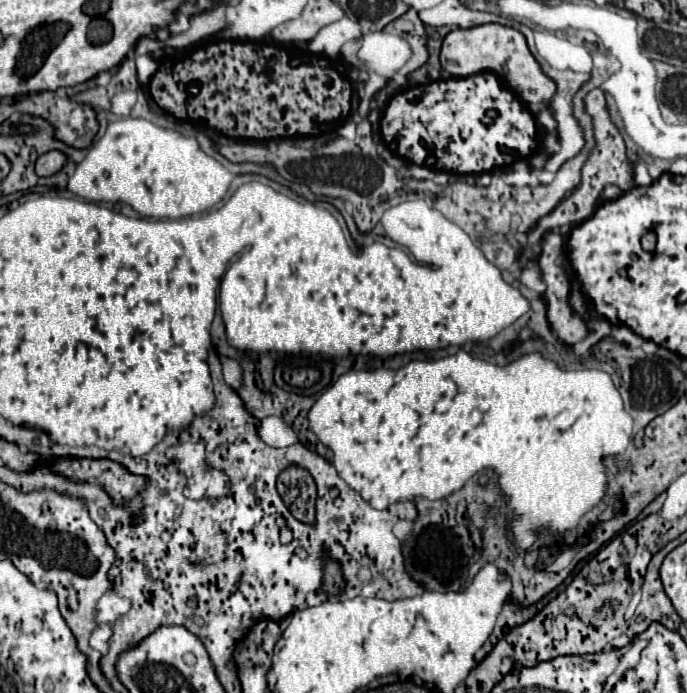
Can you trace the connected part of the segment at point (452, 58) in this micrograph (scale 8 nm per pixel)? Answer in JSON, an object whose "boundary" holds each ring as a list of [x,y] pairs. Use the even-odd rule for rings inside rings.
{"boundary":[[[483,24],[469,30],[451,30],[441,44],[439,52],[441,70],[451,76],[471,76],[483,70],[495,72],[497,76],[505,76],[505,84],[523,100],[523,102],[549,102],[555,94],[555,82],[547,78],[531,56],[525,36],[515,28],[501,24]]]}

